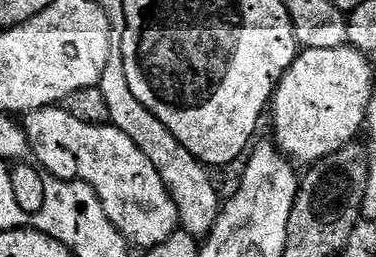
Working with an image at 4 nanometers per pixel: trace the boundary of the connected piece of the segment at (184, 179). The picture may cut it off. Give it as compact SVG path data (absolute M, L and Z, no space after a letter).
M112 44L109 63L97 87L101 95L105 95L105 103L111 116L110 124L129 135L129 139L133 139L133 143L137 143L137 147L145 151L145 156L151 160L153 167L157 167L157 175L161 175L179 212L181 229L196 239L206 238L217 223L221 210L221 197L219 201L219 193L207 174L210 173L208 166L198 161L189 151L185 151L185 147L177 143L169 127L165 127L165 123L161 123L161 119L153 115L153 111L146 109L137 99L137 95L133 95L133 91L129 91L129 79L125 79L122 44Z

